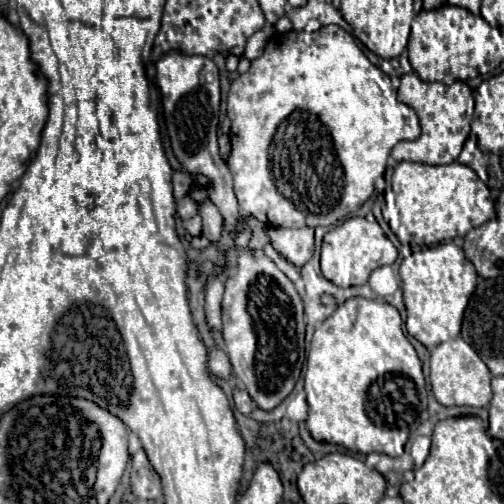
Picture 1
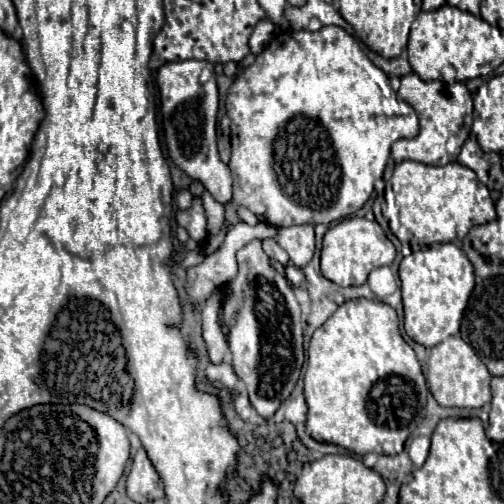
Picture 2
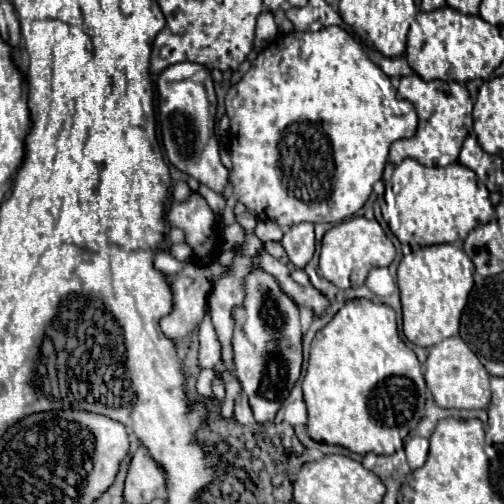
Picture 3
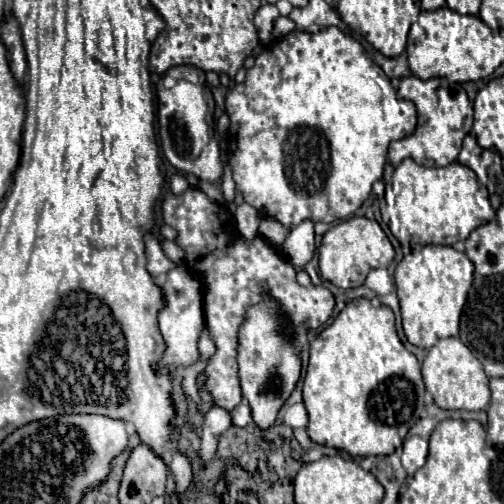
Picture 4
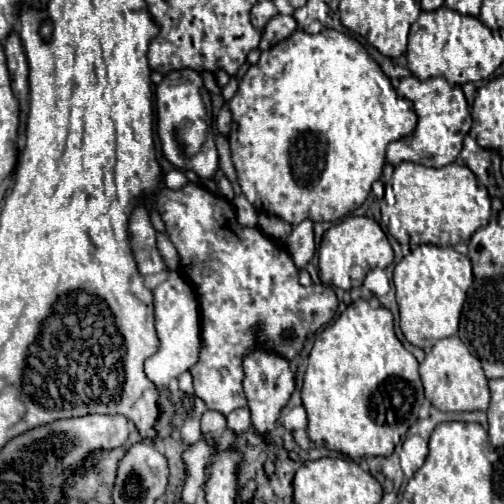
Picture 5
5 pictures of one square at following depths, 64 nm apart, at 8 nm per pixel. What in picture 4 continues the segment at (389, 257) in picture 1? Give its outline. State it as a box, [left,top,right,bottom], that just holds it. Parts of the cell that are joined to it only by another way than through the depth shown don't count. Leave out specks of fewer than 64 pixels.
[318,216,394,290]

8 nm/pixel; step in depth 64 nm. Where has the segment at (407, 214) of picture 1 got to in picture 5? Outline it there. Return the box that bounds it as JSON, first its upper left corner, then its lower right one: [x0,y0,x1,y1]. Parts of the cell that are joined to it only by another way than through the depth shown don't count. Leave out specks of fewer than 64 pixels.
[384,162,490,255]

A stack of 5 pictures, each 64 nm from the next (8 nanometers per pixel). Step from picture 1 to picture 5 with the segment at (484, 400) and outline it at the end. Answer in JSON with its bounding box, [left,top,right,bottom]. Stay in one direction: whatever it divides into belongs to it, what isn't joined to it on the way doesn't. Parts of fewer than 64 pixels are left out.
[420,336,490,412]

